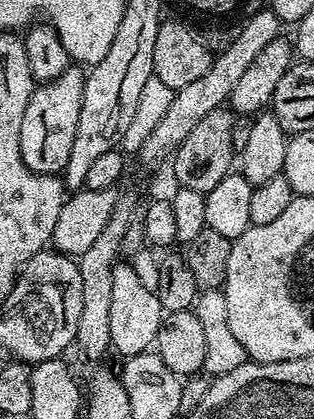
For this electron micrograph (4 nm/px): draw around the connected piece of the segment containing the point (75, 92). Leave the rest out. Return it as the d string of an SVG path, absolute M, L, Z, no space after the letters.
M70 66L56 76L54 80L38 83L34 87L31 98L27 102L27 110L23 110L23 126L19 138L19 150L23 154L23 162L27 162L27 166L32 172L47 174L48 176L64 173L67 162L71 158L71 146L75 142L75 130L79 126L79 110L83 106L85 78L86 73L80 67Z

